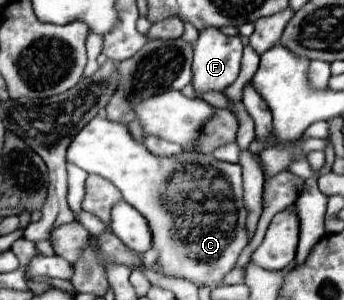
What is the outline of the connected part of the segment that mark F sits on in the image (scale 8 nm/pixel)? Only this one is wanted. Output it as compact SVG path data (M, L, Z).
M205 28L199 32L199 38L195 42L195 58L193 58L193 88L195 94L201 96L205 92L223 92L227 86L237 80L239 74L239 62L241 62L241 52L243 52L243 42L239 36L225 36L219 32L219 28Z

